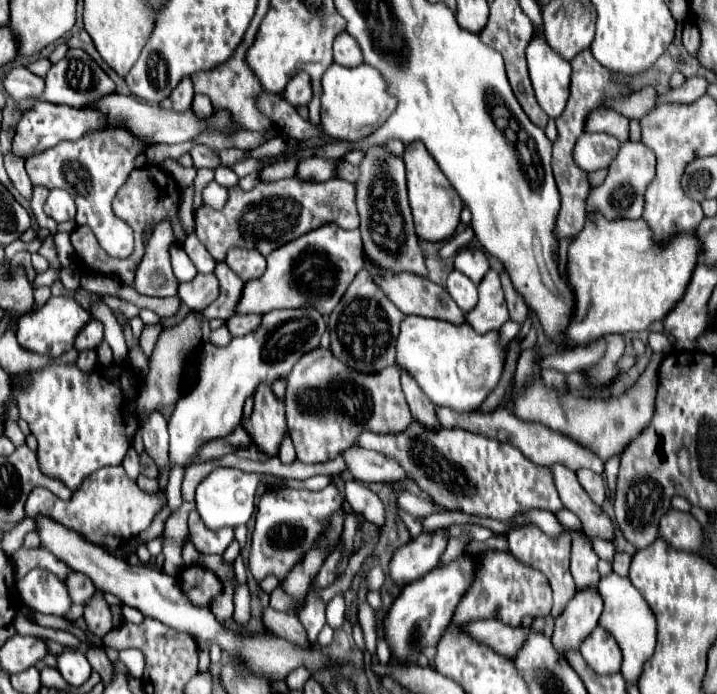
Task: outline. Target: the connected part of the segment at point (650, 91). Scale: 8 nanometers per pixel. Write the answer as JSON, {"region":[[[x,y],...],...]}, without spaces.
{"region":[[[644,87],[636,91],[636,95],[630,95],[626,101],[610,101],[610,109],[622,113],[628,119],[640,119],[644,113],[650,113],[658,103],[658,93],[654,87]]]}

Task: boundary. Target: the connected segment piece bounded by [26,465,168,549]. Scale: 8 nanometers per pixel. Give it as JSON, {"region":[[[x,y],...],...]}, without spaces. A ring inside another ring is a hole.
{"region":[[[116,465],[116,467],[98,469],[96,473],[92,473],[92,477],[86,477],[80,489],[76,489],[68,501],[62,501],[60,497],[56,497],[44,487],[34,489],[26,501],[26,515],[34,517],[34,513],[46,513],[52,519],[60,521],[62,525],[76,529],[92,543],[114,549],[118,543],[134,539],[144,527],[150,527],[150,523],[166,505],[168,505],[168,499],[164,491],[160,489],[156,493],[142,491],[124,473],[124,467]]]}

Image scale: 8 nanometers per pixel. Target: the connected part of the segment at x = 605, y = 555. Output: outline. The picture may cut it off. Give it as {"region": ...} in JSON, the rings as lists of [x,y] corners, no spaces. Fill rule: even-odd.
{"region":[[[588,537],[588,541],[590,541],[592,549],[596,549],[599,558],[612,561],[612,557],[614,557],[616,550],[610,541],[600,541],[598,537]]]}

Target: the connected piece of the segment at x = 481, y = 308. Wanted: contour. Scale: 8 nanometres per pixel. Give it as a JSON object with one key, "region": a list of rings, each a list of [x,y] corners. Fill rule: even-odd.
{"region":[[[490,269],[478,285],[480,301],[476,309],[466,313],[466,321],[472,325],[476,333],[488,333],[500,329],[510,317],[506,309],[504,291],[500,285],[500,277],[494,269]]]}

